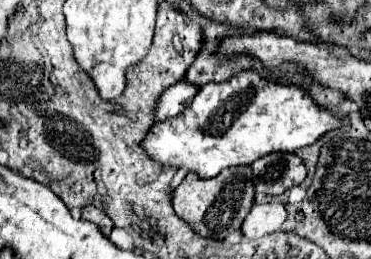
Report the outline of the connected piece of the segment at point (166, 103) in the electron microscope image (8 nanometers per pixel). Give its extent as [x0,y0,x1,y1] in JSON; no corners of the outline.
[153,81,199,123]

